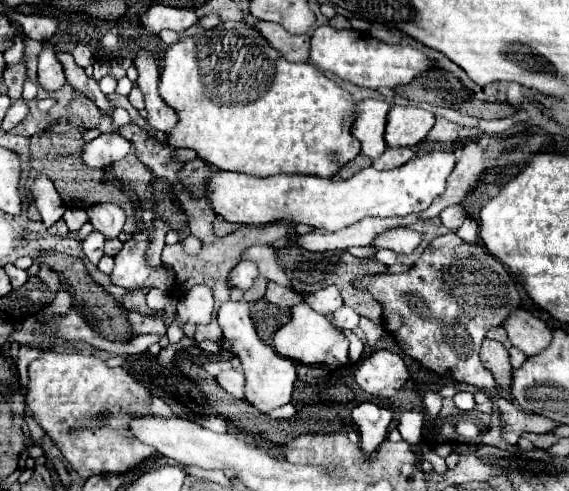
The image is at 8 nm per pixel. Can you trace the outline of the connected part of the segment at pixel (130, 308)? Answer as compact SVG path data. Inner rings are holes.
M139 288L139 290L131 290L123 296L121 306L125 312L141 312L141 314L155 314L153 310L149 310L149 306L145 304L145 296L151 288Z

